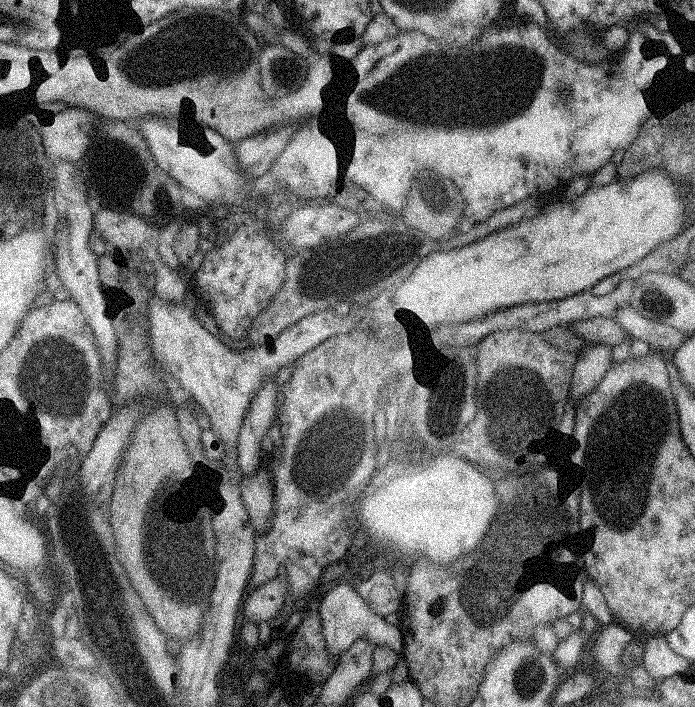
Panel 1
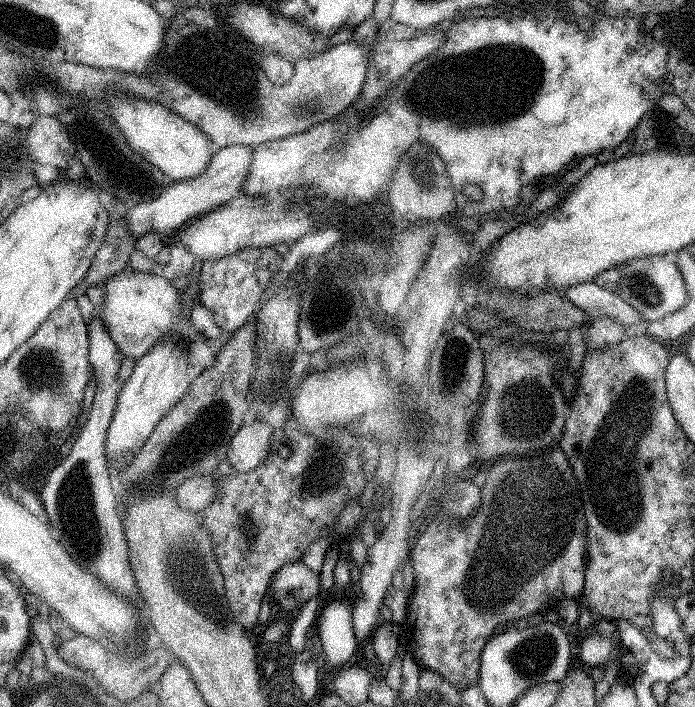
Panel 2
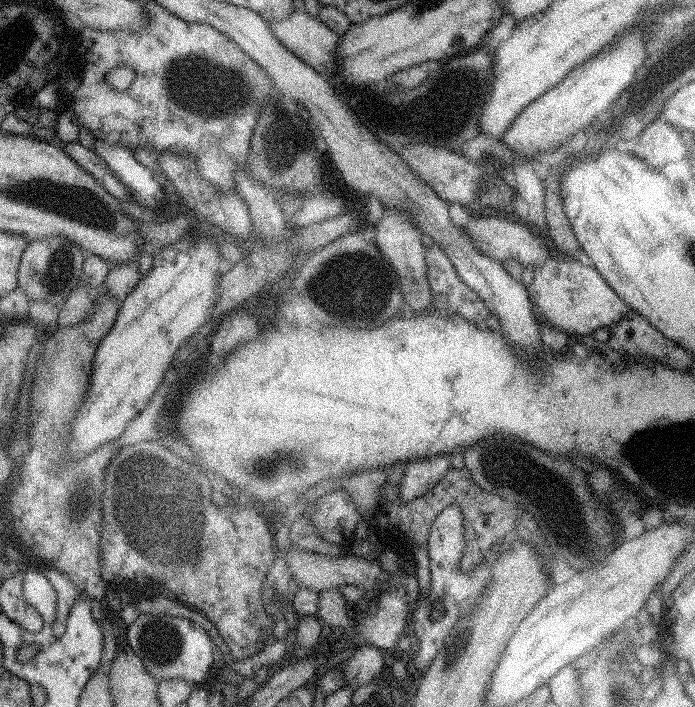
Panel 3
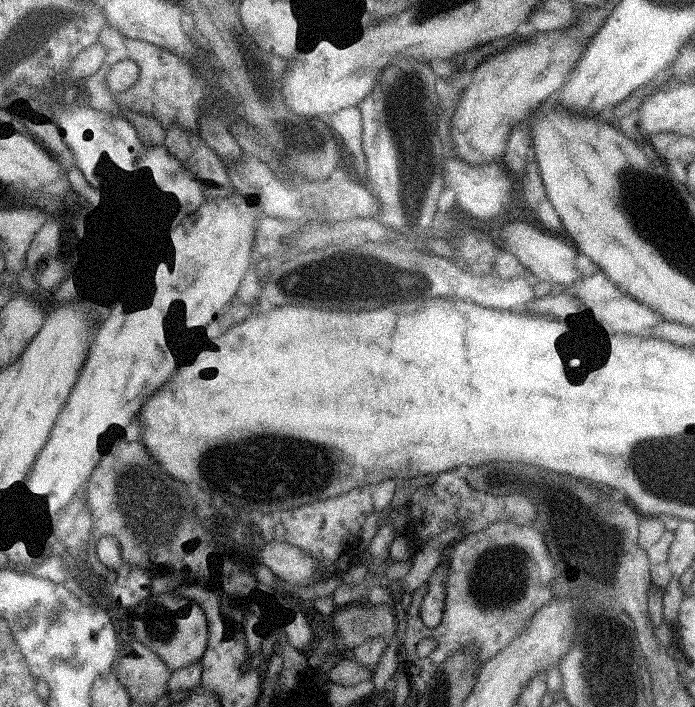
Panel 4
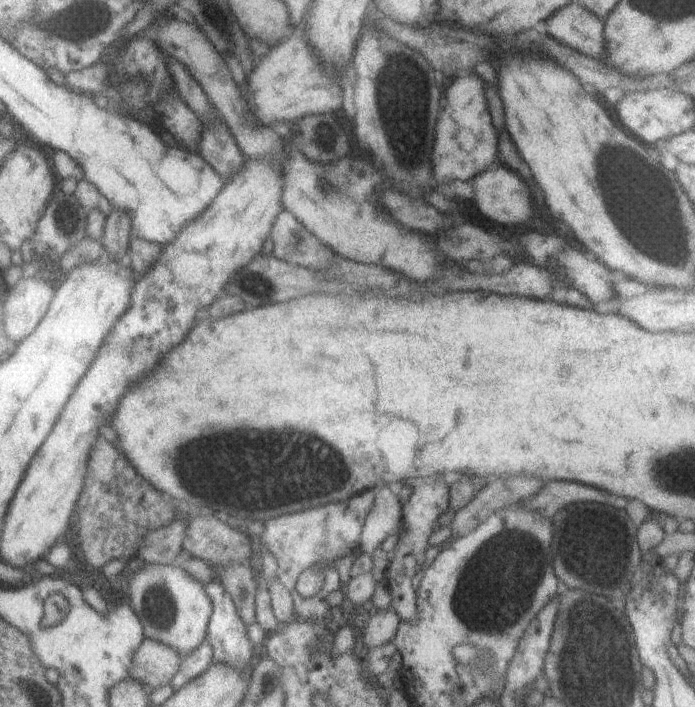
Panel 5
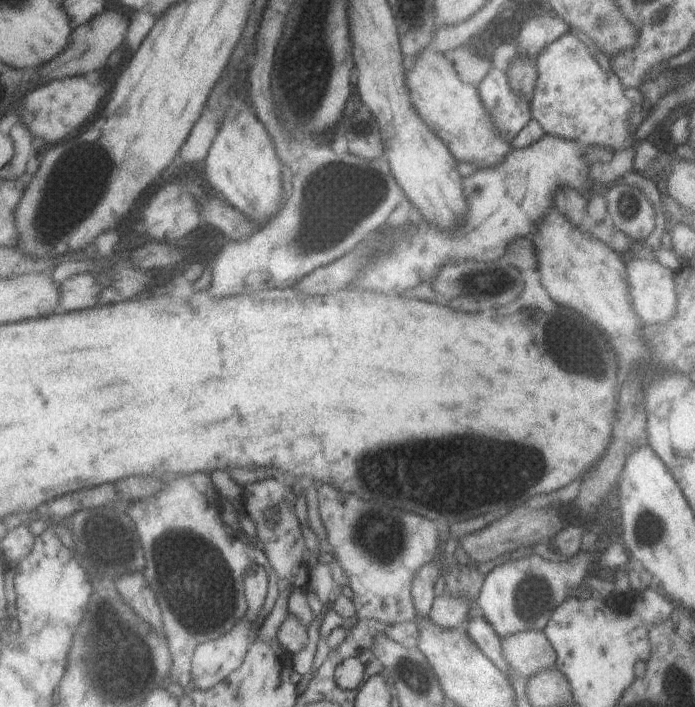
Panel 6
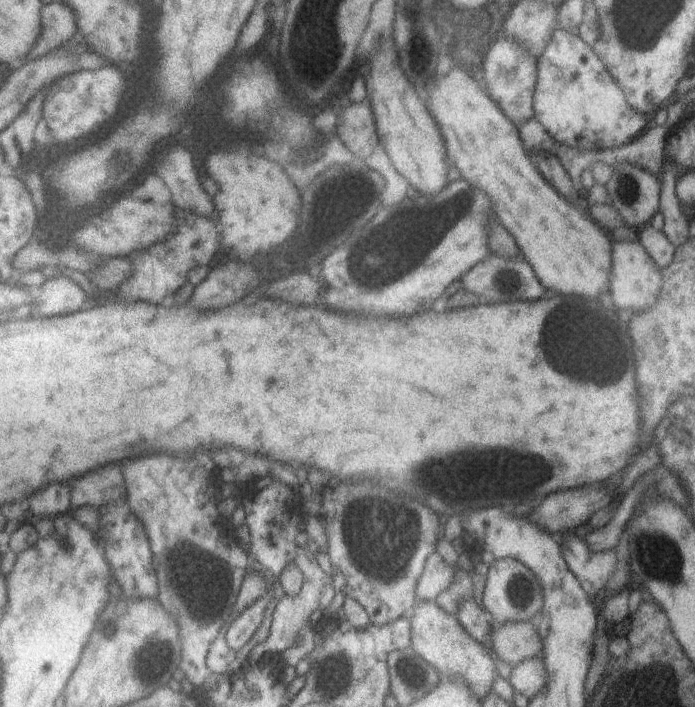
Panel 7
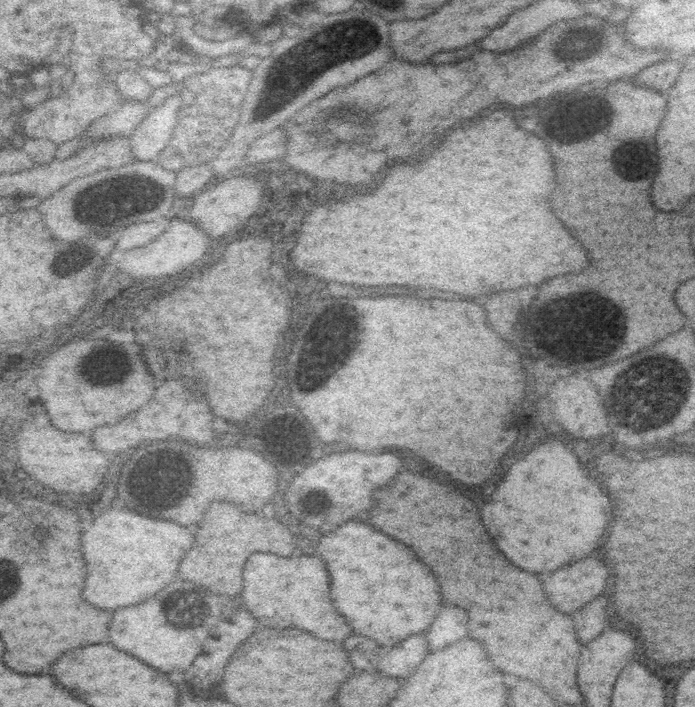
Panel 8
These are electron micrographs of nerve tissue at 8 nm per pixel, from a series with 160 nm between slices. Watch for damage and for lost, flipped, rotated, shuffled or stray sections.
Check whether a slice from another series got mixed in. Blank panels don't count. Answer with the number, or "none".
8

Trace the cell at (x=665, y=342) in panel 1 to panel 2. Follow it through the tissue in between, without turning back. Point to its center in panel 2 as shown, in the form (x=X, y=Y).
(x=594, y=301)

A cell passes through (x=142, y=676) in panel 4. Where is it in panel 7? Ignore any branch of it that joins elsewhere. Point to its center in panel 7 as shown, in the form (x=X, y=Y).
(x=516, y=641)

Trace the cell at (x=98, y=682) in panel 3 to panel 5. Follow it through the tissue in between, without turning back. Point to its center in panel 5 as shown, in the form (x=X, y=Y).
(x=129, y=701)

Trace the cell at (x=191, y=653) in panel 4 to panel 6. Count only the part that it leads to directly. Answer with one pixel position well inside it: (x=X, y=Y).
(x=521, y=594)

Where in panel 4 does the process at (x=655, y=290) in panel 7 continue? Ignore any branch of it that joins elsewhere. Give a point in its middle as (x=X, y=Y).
(x=21, y=318)

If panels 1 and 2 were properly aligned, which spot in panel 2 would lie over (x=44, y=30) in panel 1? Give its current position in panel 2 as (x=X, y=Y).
(x=44, y=30)

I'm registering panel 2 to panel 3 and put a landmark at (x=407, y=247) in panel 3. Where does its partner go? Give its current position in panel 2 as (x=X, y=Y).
(x=287, y=247)

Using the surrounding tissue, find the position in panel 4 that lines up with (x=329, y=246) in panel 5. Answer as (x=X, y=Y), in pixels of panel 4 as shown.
(x=329, y=246)

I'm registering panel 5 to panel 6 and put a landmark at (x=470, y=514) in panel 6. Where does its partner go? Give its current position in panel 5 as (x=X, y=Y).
(x=224, y=514)

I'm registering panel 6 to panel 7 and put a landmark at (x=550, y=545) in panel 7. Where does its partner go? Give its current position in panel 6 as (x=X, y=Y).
(x=550, y=545)

